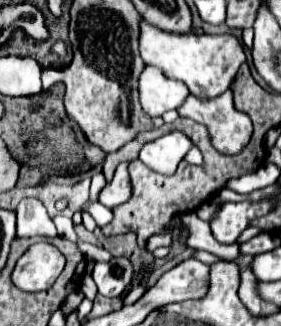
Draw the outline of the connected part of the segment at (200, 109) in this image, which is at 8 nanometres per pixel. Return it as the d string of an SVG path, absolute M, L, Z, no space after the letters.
M231 90L222 93L220 97L212 97L212 99L198 99L198 97L188 95L184 105L180 105L178 113L180 117L188 117L188 119L194 119L196 123L202 123L208 129L214 148L223 154L240 153L249 143L253 133L251 119L245 113L235 109Z

